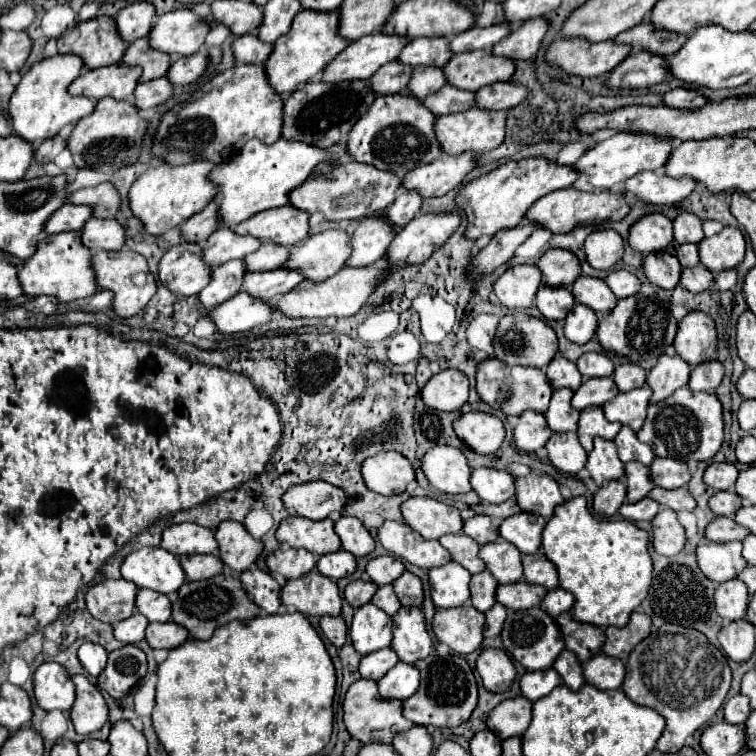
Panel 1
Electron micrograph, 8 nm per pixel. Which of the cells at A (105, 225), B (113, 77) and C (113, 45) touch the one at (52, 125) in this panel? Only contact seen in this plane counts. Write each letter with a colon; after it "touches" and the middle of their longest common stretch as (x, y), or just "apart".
A: apart
B: touches (78, 95)
C: touches (76, 56)

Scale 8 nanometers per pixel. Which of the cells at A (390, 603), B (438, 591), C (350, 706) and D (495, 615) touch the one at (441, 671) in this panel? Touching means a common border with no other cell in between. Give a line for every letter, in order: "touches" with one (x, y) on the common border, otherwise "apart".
A: apart
B: apart
C: touches (404, 715)
D: apart

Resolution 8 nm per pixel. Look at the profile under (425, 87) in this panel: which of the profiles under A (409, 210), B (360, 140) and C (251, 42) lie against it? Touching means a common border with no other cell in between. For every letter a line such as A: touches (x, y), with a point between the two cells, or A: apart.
A: apart
B: touches (411, 95)
C: apart

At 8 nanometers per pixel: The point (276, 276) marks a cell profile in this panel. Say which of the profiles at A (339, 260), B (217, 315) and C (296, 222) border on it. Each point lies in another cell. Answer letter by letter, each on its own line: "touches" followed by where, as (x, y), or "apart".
A: touches (295, 271)
B: touches (253, 298)
C: apart

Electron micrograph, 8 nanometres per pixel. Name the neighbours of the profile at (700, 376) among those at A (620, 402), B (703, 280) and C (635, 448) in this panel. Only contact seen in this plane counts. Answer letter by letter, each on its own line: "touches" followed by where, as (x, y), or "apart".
A: apart
B: apart
C: apart

